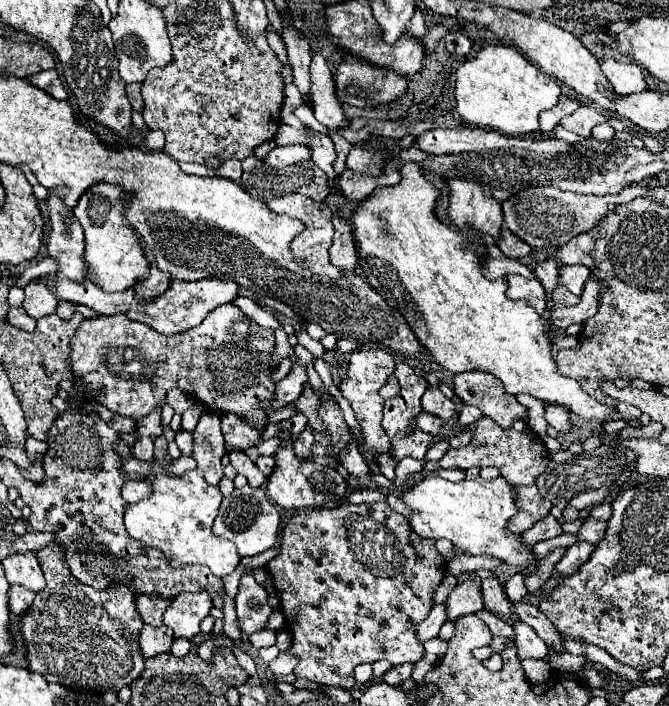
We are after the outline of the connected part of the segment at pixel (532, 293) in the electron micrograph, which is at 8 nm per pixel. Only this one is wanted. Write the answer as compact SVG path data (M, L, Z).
M516 274L508 276L508 298L526 300L540 314L546 310L546 294L544 294L544 288L538 284L536 278L528 280L528 278L522 278Z

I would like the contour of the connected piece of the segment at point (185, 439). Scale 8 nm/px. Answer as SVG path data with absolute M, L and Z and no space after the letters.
M178 430L176 432L176 444L178 444L178 448L182 450L184 456L190 456L192 454L192 434L190 432Z

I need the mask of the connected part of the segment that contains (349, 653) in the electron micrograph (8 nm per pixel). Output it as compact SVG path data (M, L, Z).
M386 502L306 510L288 522L288 526L284 528L280 546L282 546L282 552L280 552L280 556L276 556L274 560L268 562L268 572L274 580L274 588L276 588L278 598L280 598L280 608L282 608L284 618L286 618L286 628L292 630L292 636L294 636L292 648L288 652L300 658L298 666L294 668L296 678L306 678L310 682L328 684L328 686L332 684L332 686L338 686L344 690L352 690L352 686L356 684L352 670L362 662L388 660L396 666L396 664L404 664L404 662L418 662L424 656L424 646L416 640L414 630L416 630L416 624L420 624L420 620L424 620L432 608L432 592L436 590L436 586L446 576L446 564L444 564L442 554L436 550L434 540L426 540L422 536L416 536L416 532L412 532L412 528L408 528L408 520L402 514L394 512Z

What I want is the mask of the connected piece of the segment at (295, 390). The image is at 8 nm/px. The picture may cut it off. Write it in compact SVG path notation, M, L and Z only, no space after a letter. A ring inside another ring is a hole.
M294 346L294 352L296 352L296 362L290 370L290 374L280 380L276 384L276 392L274 392L274 398L268 400L268 402L260 402L260 410L264 410L266 414L268 412L274 412L274 410L280 410L292 402L298 400L298 396L302 394L302 386L304 386L304 380L308 380L306 376L306 366L312 364L312 354L304 348L304 346Z

